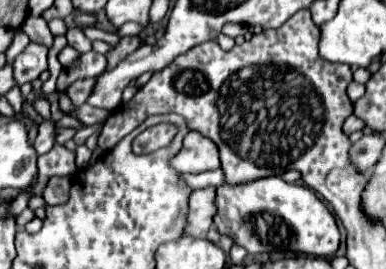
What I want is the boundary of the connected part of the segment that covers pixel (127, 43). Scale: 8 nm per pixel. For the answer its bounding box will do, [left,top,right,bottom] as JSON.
[107,36,141,68]

